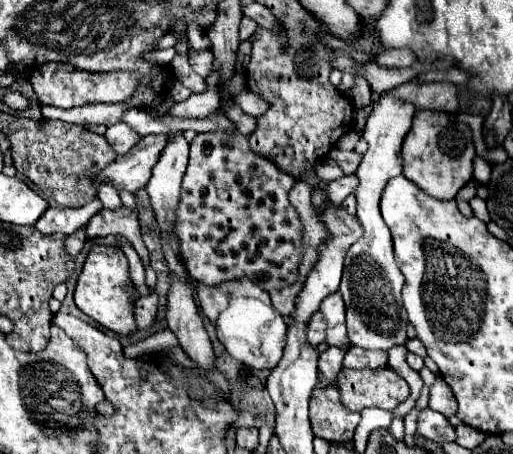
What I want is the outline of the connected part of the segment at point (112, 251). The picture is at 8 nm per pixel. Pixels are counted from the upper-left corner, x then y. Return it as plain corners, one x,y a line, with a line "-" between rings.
94,245
86,257
84,269
78,277
74,301
82,313
86,313
90,319
100,323
102,327
118,333
118,335
132,335
138,331
134,315
132,315
132,299
134,291
128,281
128,259
124,253
120,253
118,247
110,245

